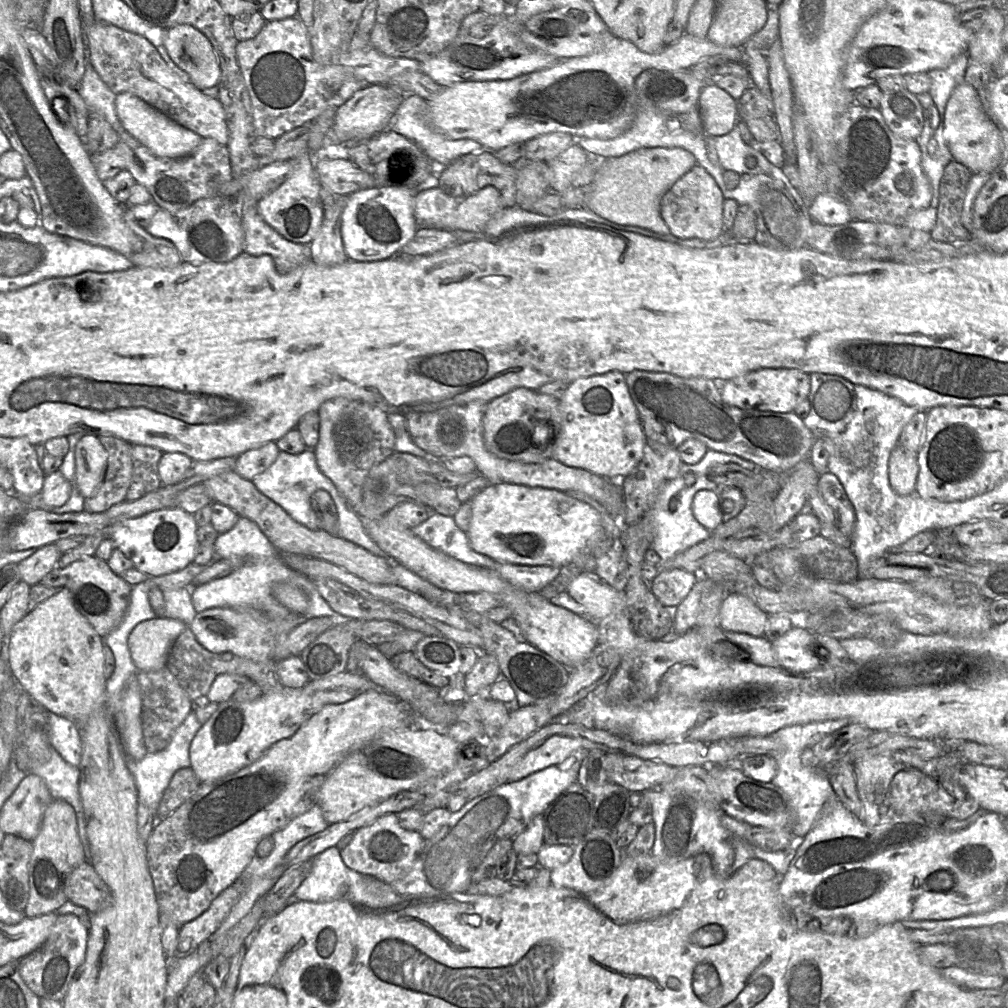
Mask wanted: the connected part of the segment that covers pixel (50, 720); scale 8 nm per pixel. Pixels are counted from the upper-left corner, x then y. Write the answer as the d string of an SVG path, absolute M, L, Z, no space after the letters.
M47 711L46 730L51 746L65 761L80 769L82 743L80 732L74 722Z

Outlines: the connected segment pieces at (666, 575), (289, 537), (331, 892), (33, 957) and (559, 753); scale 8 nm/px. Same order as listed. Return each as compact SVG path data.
M661 569L649 583L649 589L665 607L678 607L697 580L697 574L687 570Z
M235 470L225 471L203 483L213 501L226 504L239 516L254 521L280 553L293 553L323 559L373 584L395 584L396 575L393 572L393 566L398 562L389 557L375 556L362 547L339 536L331 535L325 530L307 528L295 521L283 507L264 495L252 480L243 478Z
M336 846L328 848L312 860L311 872L295 891L294 899L308 902L346 899L353 904L349 885L362 883L365 876L344 864Z
M58 914L43 945L18 961L23 981L39 998L62 1001L76 970L85 959L87 938L88 930L78 916Z
M553 735L538 747L529 750L511 768L507 782L517 782L550 766L557 766L567 757L580 752L586 753L588 749L575 737Z

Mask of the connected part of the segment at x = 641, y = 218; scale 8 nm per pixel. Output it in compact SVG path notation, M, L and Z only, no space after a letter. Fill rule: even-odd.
M681 147L641 148L620 157L607 158L596 172L584 207L618 225L637 226L662 235L670 234L660 214L662 197L681 176L696 165L695 156Z

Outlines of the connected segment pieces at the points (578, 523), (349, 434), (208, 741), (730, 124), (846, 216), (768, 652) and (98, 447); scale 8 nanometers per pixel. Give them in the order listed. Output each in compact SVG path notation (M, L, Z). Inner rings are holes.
M501 482L478 492L470 503L469 544L477 553L499 562L562 568L605 541L599 512L559 490Z
M336 397L324 402L317 412L320 418L319 441L313 451L318 468L334 483L348 506L356 512L362 499L363 483L370 469L395 451L395 433L389 422L389 411L363 400Z
M343 685L334 690L314 693L305 692L304 687L297 689L283 687L278 691L262 694L260 698L254 701L239 702L230 698L225 702L219 703L217 710L202 725L193 738L189 749L190 767L201 784L212 783L222 779L258 760L276 742L294 735L302 725L324 706L343 704L358 697L360 694L361 691L359 689Z
M708 83L703 88L698 110L705 136L726 135L739 121L736 100L715 83Z
M819 194L809 205L811 219L820 224L835 226L850 222L851 216L848 206L829 194Z
M725 631L725 636L732 647L747 653L747 660L767 667L780 667L771 643L764 637L755 637L745 633Z
M96 433L80 438L75 448L75 480L84 498L92 496L101 485L108 463L108 452Z

